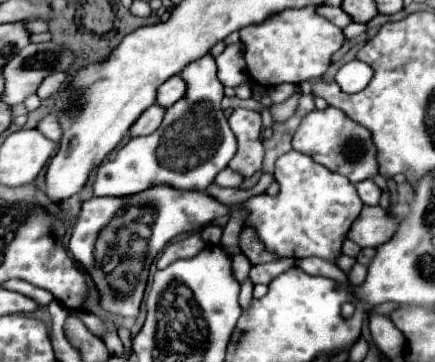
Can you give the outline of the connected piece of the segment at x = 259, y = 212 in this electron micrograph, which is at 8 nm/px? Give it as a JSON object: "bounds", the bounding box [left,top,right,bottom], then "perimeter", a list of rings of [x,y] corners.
{"bounds":[229,150,363,262],"perimeter":[[[295,150],[283,154],[277,160],[275,178],[281,184],[279,194],[251,196],[241,204],[229,206],[231,212],[235,212],[237,208],[247,210],[243,226],[253,228],[261,244],[281,258],[291,256],[299,260],[307,256],[319,256],[333,262],[335,256],[341,252],[341,244],[353,220],[363,208],[355,186],[345,180],[345,176],[327,170],[325,166]]]}

